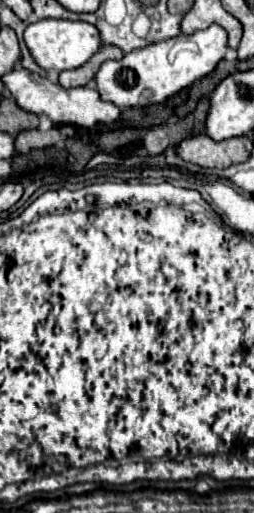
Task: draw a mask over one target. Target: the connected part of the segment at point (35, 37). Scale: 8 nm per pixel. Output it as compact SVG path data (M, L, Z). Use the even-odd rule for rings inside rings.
M47 18L39 20L35 24L29 24L23 40L31 52L31 56L35 58L35 62L43 68L43 70L71 70L71 68L79 68L83 66L99 48L99 32L95 30L95 26L87 24L87 22L71 22L71 20Z

